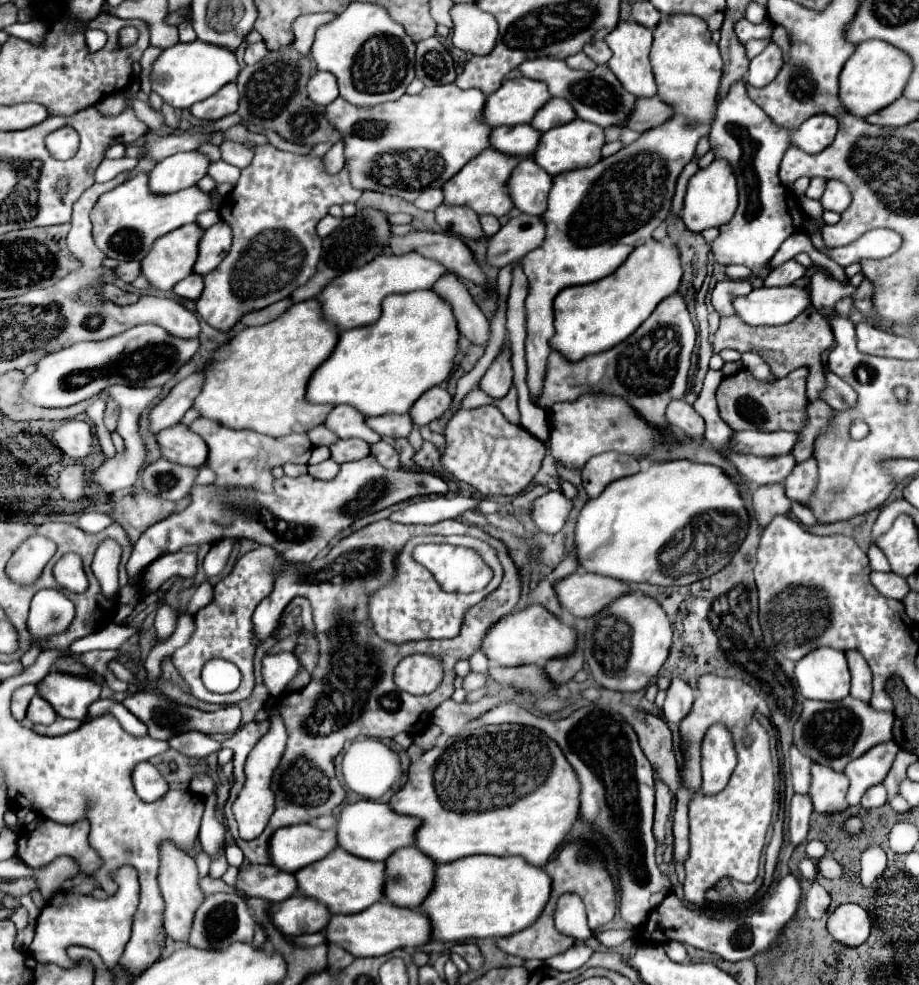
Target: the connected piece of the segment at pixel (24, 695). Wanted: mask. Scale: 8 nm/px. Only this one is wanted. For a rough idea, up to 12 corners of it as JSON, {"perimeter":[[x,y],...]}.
{"perimeter":[[24,685],[12,695],[12,715],[26,717],[34,685]]}

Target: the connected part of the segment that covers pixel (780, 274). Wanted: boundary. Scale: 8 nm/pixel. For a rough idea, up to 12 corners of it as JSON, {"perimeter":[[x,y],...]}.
{"perimeter":[[790,259],[764,279],[766,287],[792,285],[806,267]]}

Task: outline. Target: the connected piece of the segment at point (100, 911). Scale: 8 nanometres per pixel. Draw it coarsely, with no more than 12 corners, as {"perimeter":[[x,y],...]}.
{"perimeter":[[112,874],[114,897],[58,891],[30,953],[70,969],[68,945],[94,947],[114,969],[132,933],[138,875]]}

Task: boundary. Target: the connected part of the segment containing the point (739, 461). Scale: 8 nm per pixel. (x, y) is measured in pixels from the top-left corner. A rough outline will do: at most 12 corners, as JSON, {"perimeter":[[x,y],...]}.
{"perimeter":[[728,453],[752,485],[784,483],[796,461]]}

